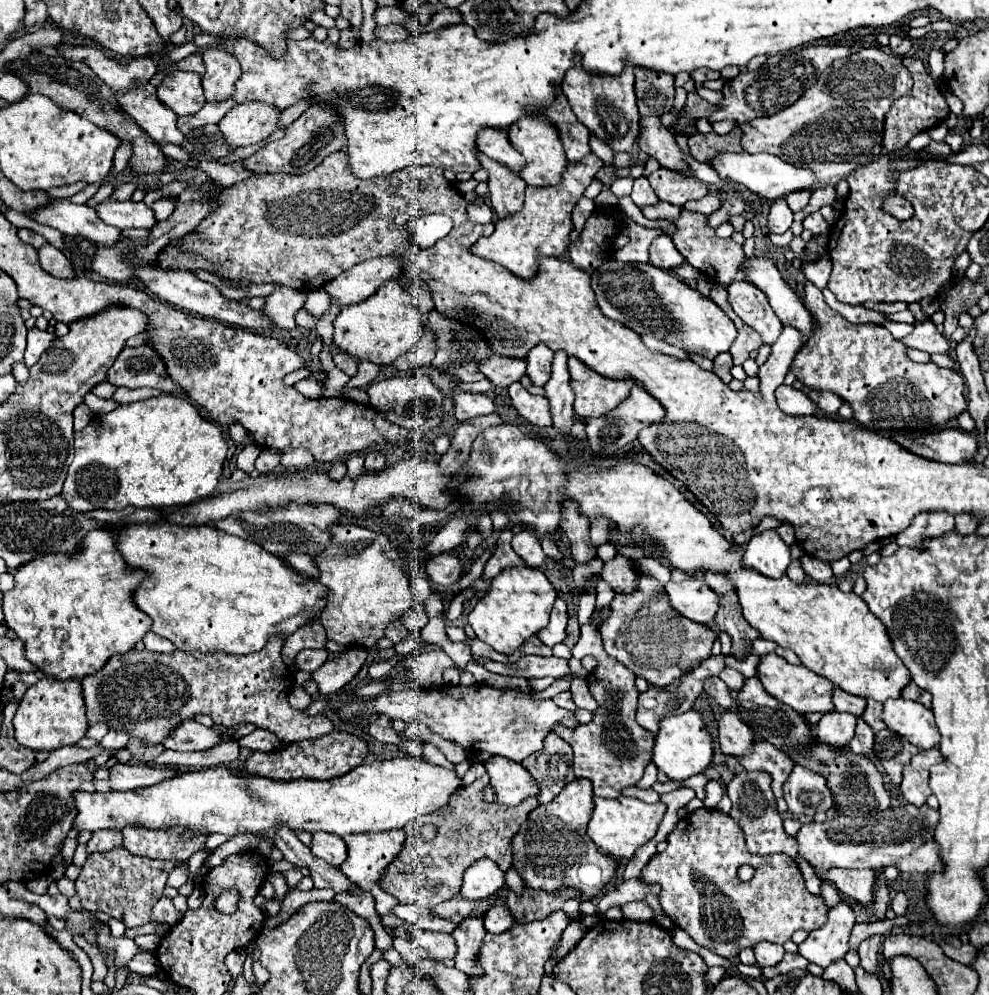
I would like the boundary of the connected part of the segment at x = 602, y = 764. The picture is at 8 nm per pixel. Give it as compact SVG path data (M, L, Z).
M591 623L581 627L581 637L577 645L573 647L573 657L583 659L585 655L593 655L597 659L595 671L587 677L589 693L597 701L597 711L593 713L591 723L577 725L573 729L555 725L553 731L563 737L571 749L573 749L573 771L575 777L589 779L593 783L593 793L599 797L615 799L621 795L621 789L635 785L645 771L645 765L653 757L653 745L655 737L635 721L637 711L637 687L635 687L635 675L625 669L619 661L613 661L603 649L599 629Z

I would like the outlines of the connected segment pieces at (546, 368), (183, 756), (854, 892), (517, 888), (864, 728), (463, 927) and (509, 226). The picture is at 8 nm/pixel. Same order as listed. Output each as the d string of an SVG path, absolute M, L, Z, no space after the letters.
M537 345L535 349L531 349L527 359L527 375L535 387L543 387L545 381L549 381L551 361L553 353L545 345Z
M223 741L207 751L199 753L177 753L177 751L163 751L153 763L155 765L179 765L179 767L223 767L239 759L239 743L237 741Z
M829 869L827 881L831 881L839 893L855 899L859 905L869 905L873 899L873 869Z
M509 869L509 871L505 873L505 883L507 883L507 887L513 889L515 893L521 893L521 889L523 889L523 881L521 881L517 869Z
M859 719L857 729L855 729L855 737L853 737L853 741L849 743L849 749L851 749L853 753L865 755L865 757L869 759L869 755L871 755L871 751L873 751L873 739L875 739L875 735L873 735L871 727L869 727L863 719Z
M481 917L465 919L457 925L457 929L451 933L457 941L457 955L453 957L455 967L463 971L467 977L481 977L481 967L477 965L481 941L485 937L485 927Z
M589 153L581 161L569 161L563 173L563 181L555 187L527 187L525 189L525 203L523 209L513 213L513 217L503 217L495 221L495 231L489 237L481 237L471 251L483 259L491 259L521 279L533 279L537 271L539 257L563 257L569 249L569 233L573 231L571 225L571 211L573 205L579 201L583 191L591 185L597 171L603 167L603 161Z

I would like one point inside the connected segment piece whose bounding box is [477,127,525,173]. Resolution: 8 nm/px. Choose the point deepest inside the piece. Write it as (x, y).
(493, 142)

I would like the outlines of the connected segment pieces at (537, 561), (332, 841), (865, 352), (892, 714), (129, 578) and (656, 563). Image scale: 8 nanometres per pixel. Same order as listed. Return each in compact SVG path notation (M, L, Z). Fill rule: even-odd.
M527 531L517 533L511 541L511 547L529 567L539 567L545 561L545 553L535 533L527 533Z
M315 833L311 843L313 855L327 861L333 867L339 867L347 859L347 845L341 837L333 837L333 833Z
M805 283L805 305L819 323L817 333L799 349L791 371L805 387L833 391L853 407L853 417L861 425L883 427L879 431L919 429L945 425L965 411L965 381L959 371L935 363L915 363L907 357L907 347L881 325L853 325L825 301L821 289Z
M903 697L887 699L883 703L881 719L891 731L905 737L919 749L937 747L941 741L939 729L933 719L933 711L925 709L917 701L907 701Z
M91 531L83 539L83 547L77 555L41 555L15 571L15 587L3 595L5 623L25 643L25 657L37 671L57 681L81 681L83 677L97 673L111 655L127 653L143 639L151 629L151 619L135 607L133 591L145 573L125 567L127 565L115 547L113 533Z
M643 557L643 559L637 559L637 563L635 563L641 571L645 571L645 573L649 573L651 577L655 577L659 583L669 583L669 579L671 579L671 567L669 565L665 565L665 563L661 563L657 557Z

